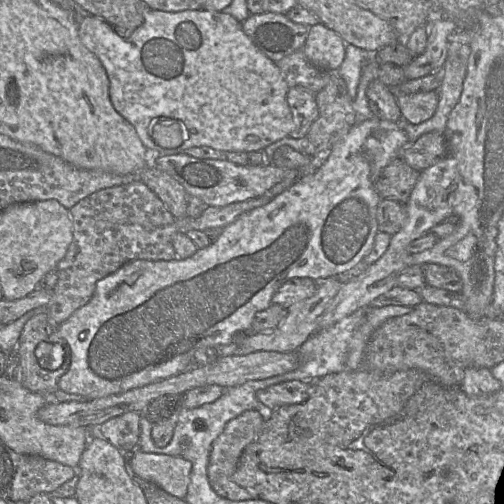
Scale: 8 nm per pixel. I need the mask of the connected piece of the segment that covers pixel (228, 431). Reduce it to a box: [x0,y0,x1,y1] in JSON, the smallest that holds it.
[207,410,263,501]

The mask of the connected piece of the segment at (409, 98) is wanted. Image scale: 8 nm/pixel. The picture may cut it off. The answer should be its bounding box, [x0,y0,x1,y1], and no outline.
[394,88,439,124]

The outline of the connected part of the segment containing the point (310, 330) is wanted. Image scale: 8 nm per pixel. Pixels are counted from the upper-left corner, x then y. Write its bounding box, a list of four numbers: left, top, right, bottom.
[236,263,369,355]

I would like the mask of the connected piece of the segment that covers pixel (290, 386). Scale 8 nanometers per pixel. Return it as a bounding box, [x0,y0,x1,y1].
[256,381,311,410]

